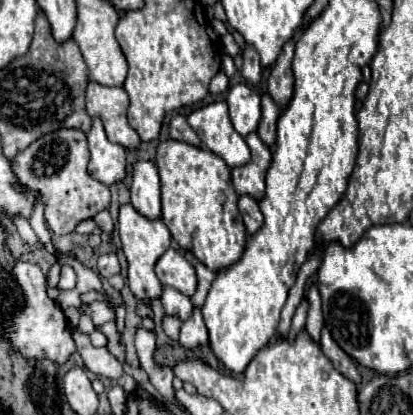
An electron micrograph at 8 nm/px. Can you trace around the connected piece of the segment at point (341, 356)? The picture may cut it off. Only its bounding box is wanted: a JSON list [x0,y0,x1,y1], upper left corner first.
[321,327,361,385]

